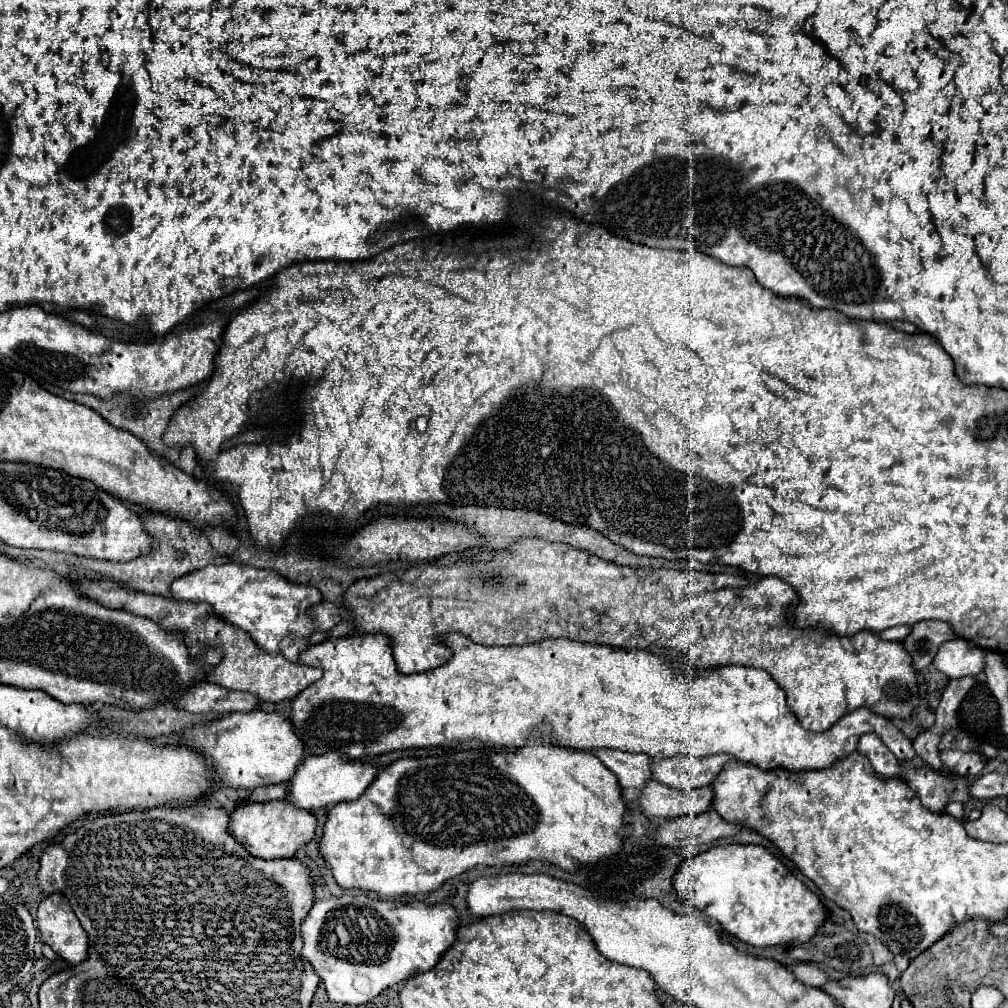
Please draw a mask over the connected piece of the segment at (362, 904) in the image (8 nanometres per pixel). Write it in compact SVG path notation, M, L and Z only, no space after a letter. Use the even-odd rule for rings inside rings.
M343 895L315 901L311 915L303 921L303 951L317 975L321 977L331 1001L343 1005L363 1005L375 999L383 989L401 983L413 975L433 969L443 957L447 947L457 939L457 911L451 903L429 905L421 899L405 901L381 901L367 895Z

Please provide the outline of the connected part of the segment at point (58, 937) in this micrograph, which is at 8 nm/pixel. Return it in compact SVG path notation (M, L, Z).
M51 893L39 903L37 925L43 943L49 945L59 957L71 965L77 965L85 959L87 933L61 893Z

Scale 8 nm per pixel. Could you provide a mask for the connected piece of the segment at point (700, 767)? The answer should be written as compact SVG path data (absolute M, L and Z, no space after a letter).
M711 755L703 759L693 757L671 757L657 761L653 759L653 775L659 783L673 789L699 789L711 785L723 765L733 761L729 755Z

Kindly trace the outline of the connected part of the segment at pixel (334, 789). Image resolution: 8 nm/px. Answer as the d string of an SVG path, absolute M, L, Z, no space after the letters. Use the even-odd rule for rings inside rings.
M335 751L317 755L317 757L307 757L299 765L293 781L289 783L291 795L287 797L287 801L295 803L297 807L307 809L307 811L315 811L319 807L333 807L341 801L353 801L371 785L371 781L377 777L377 773L379 773L377 765L365 763L365 761L353 761Z

